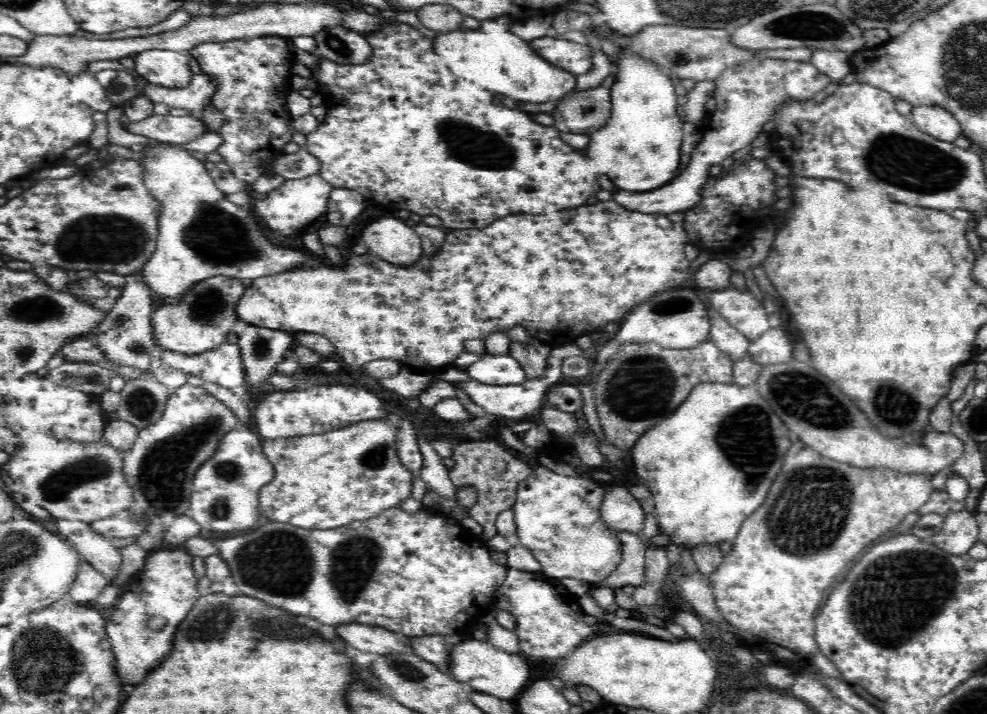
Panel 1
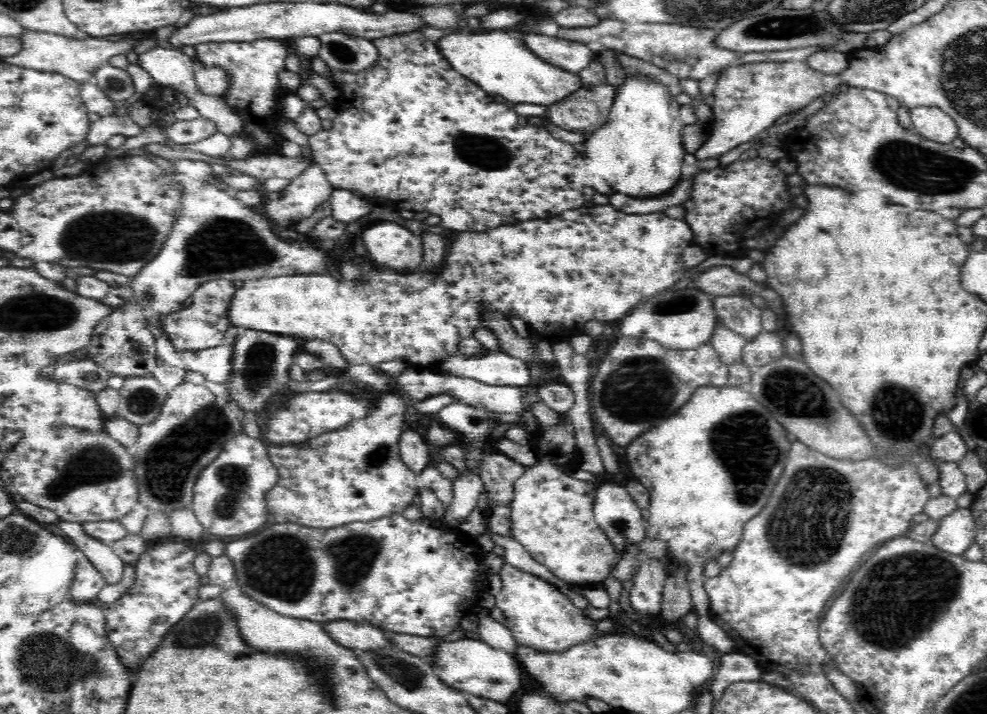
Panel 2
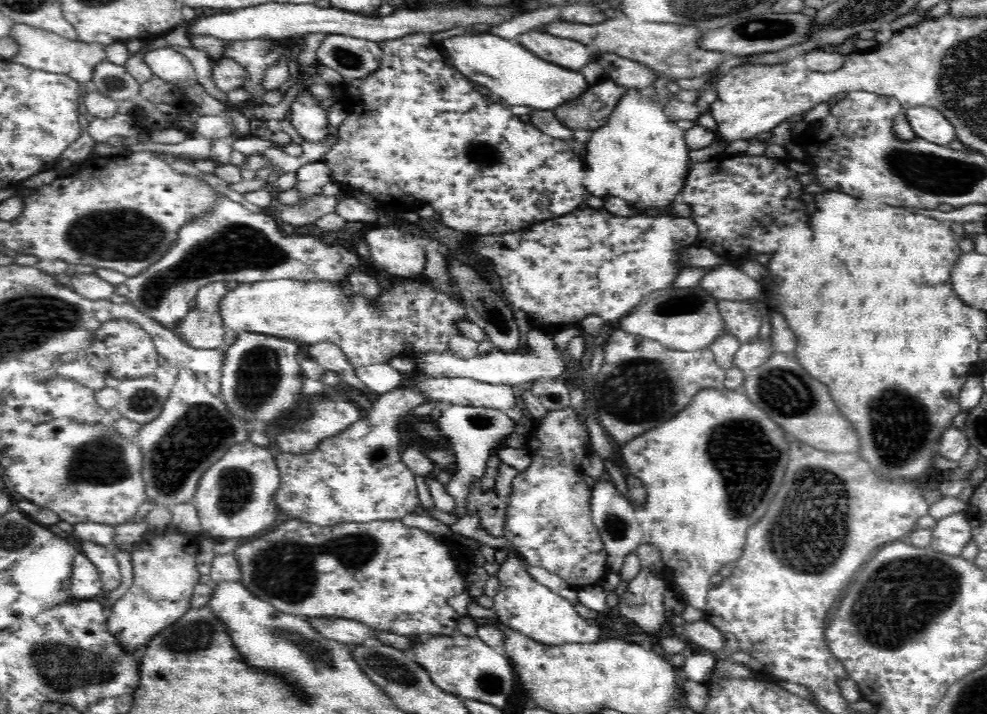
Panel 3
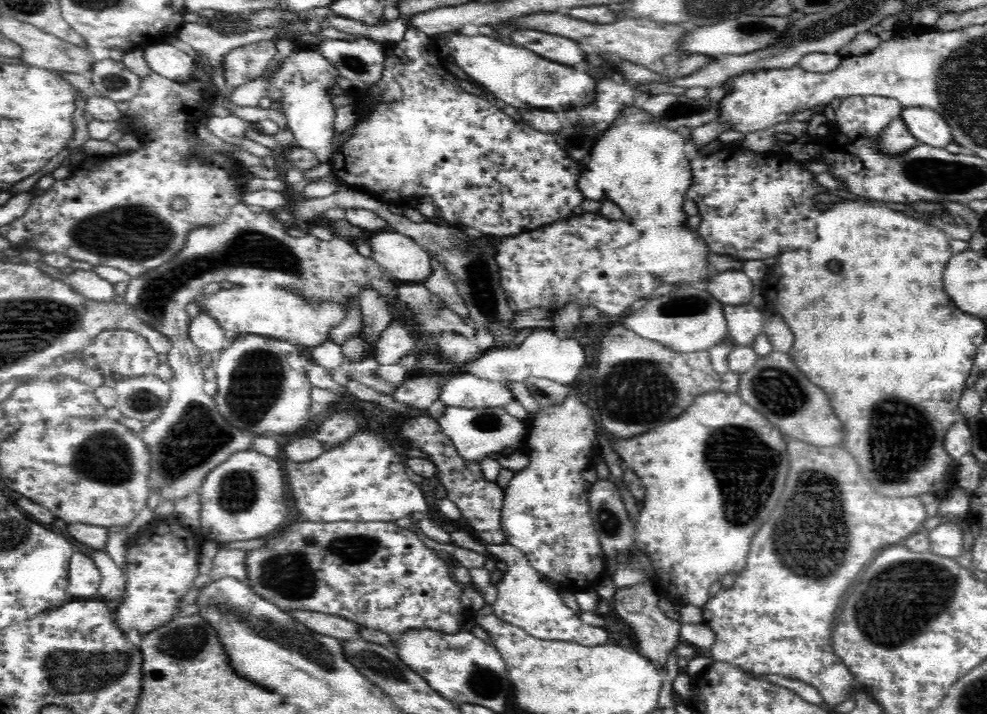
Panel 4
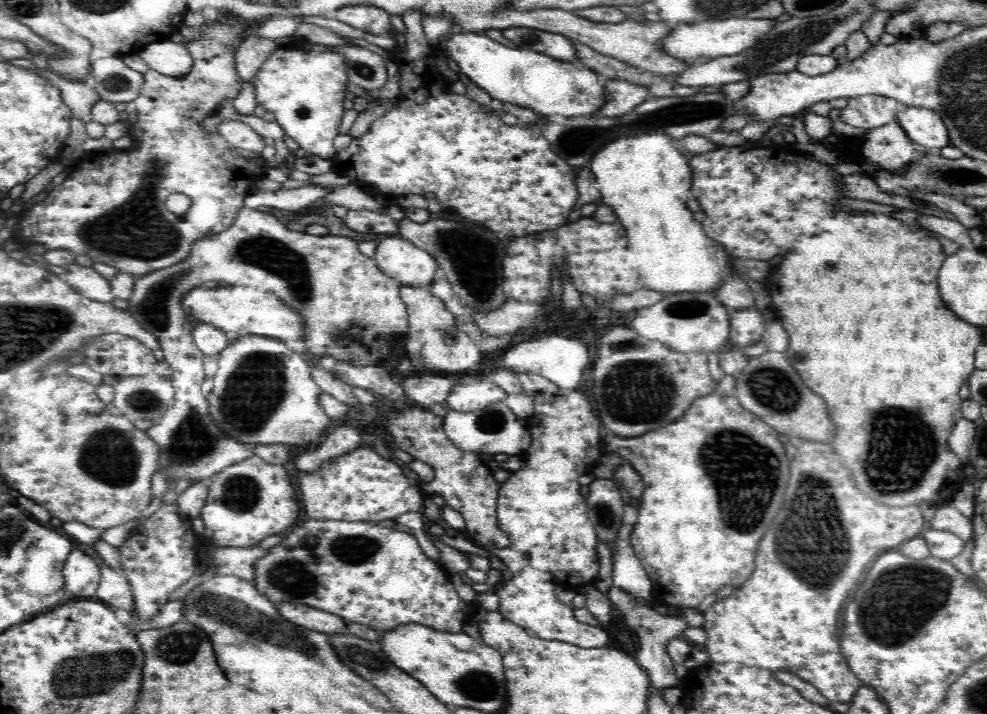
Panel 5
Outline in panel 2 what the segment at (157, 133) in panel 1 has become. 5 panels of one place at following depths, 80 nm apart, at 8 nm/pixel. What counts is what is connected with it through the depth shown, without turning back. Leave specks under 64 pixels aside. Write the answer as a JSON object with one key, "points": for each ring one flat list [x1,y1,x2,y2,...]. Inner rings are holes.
{"points":[[115,114,100,117,90,125,86,142,91,146,104,145,114,134,123,134,125,137,138,136,144,132,144,127,139,126,130,119,129,115,123,117],[201,116,193,120,177,119,168,126,162,125,161,122,157,125,162,129,166,138,174,144,192,144,217,133,216,124]]}

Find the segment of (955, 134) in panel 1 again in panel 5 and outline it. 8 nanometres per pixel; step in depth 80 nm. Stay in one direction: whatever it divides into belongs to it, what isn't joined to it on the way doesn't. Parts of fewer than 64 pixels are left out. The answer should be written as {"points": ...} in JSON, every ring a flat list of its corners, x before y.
{"points":[[906,105,904,110,898,111,898,118,895,120,911,141,931,151,950,145,947,126,933,110]]}

